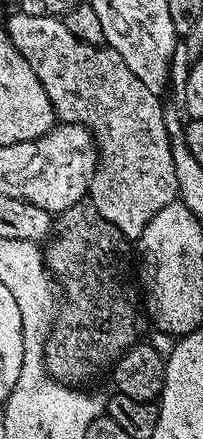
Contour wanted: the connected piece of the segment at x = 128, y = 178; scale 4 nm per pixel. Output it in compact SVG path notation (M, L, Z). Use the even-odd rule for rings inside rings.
M64 20L53 25L53 37L49 41L37 41L37 49L29 49L23 59L31 63L31 71L43 83L43 91L47 91L47 99L51 99L54 114L62 122L81 122L93 130L99 146L97 170L89 184L88 200L122 235L122 238L139 239L143 235L143 227L163 211L163 207L174 204L178 200L175 165L169 147L169 133L165 130L165 113L157 102L158 94L147 88L141 80L123 63L121 56L108 47L84 45L71 31L67 31Z

